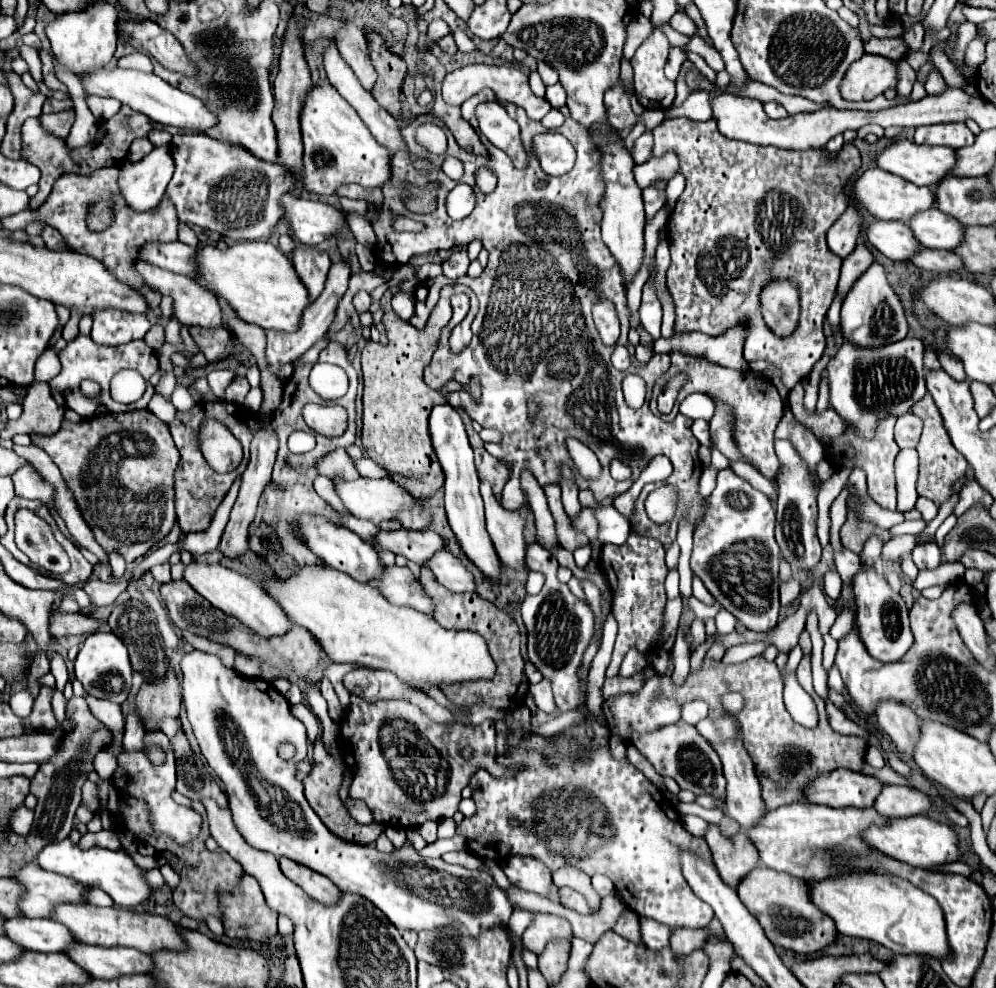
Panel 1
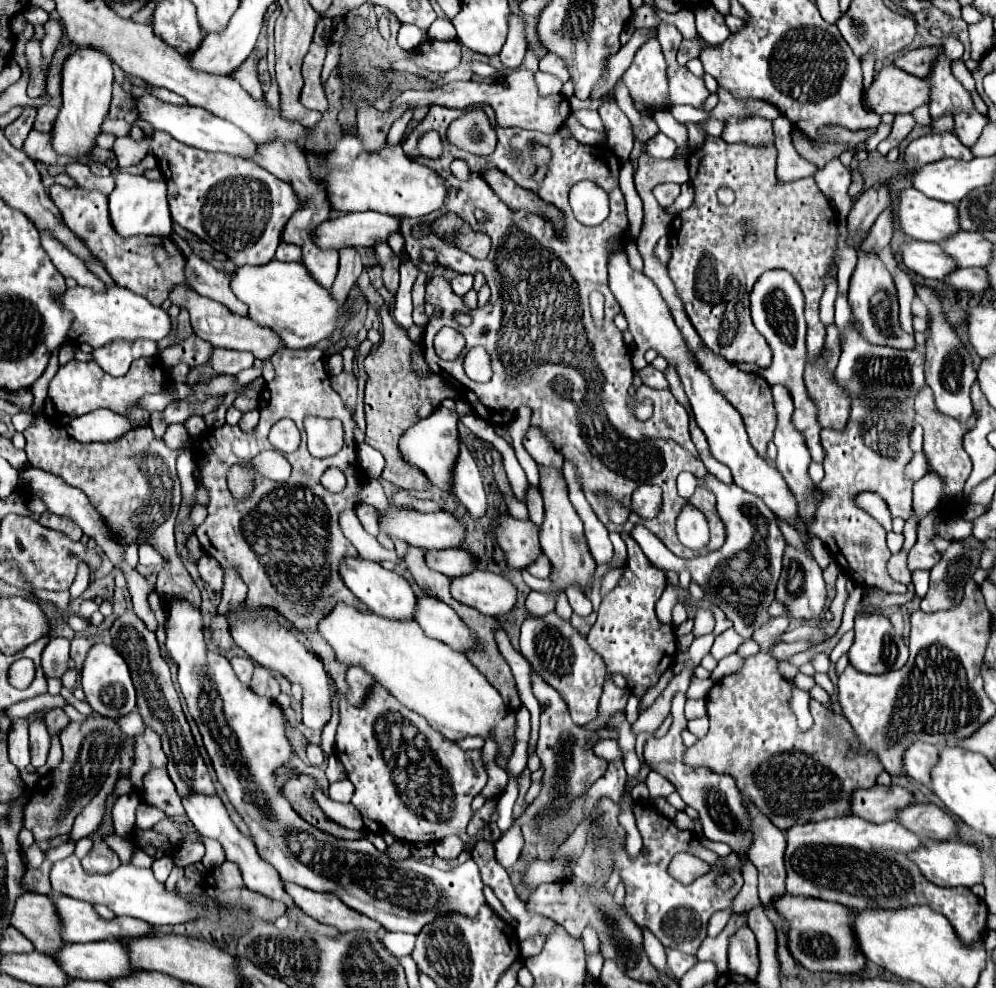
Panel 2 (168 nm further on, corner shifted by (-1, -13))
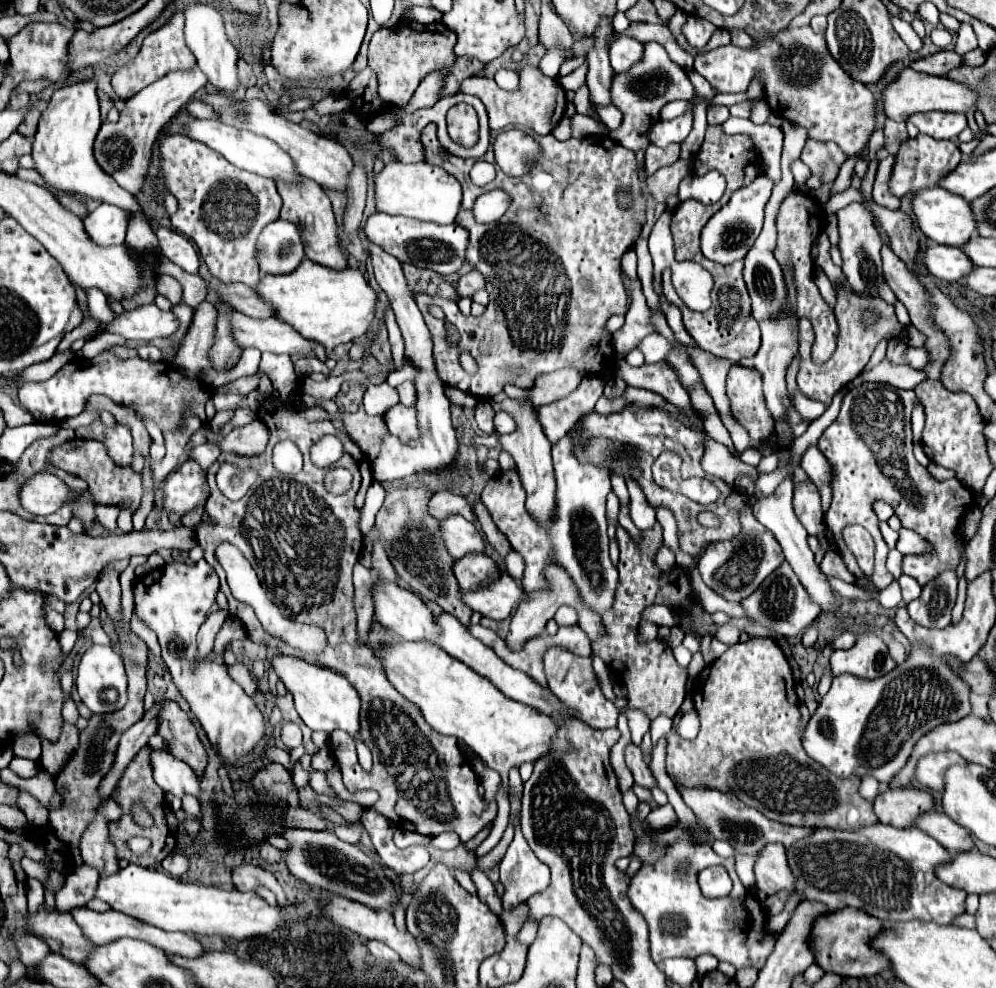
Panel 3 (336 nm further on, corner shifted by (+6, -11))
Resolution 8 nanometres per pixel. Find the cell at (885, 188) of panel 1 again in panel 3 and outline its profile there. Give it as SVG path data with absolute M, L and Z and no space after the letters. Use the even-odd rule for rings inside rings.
M942 187L934 189L924 189L914 195L914 213L916 213L916 223L922 229L922 233L940 245L954 245L960 247L966 241L972 239L976 233L976 219L972 213L970 203L964 197L956 197L956 193L950 193Z

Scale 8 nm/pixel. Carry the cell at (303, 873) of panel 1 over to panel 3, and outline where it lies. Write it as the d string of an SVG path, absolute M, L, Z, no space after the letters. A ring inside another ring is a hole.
M336 897L336 899L332 899L332 901L328 903L328 907L324 909L324 915L326 915L330 921L334 921L336 925L346 927L346 929L358 933L360 937L378 939L378 941L386 943L390 949L394 949L394 951L400 955L402 963L406 963L406 965L410 965L410 967L414 967L414 969L422 969L422 965L420 965L420 949L418 949L418 945L416 945L416 939L414 939L408 931L400 931L400 929L394 925L394 917L392 917L390 911L384 911L384 909L380 909L380 911L368 909L368 905L360 905L358 901L348 901L348 899L344 899L344 897Z

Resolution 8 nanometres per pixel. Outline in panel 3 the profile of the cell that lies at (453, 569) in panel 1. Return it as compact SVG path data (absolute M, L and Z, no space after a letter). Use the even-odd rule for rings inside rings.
M502 573L502 577L482 589L476 591L464 591L462 599L482 617L504 621L514 615L520 603L528 599L528 593L518 587L518 583L508 575Z

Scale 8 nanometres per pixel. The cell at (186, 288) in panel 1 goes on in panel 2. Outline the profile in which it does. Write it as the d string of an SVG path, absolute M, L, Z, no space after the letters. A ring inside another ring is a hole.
M175 285L169 293L169 301L181 309L187 309L191 315L191 327L193 333L197 337L201 337L203 341L209 341L213 347L223 347L223 349L237 349L237 351L251 351L257 359L267 359L269 355L273 355L277 349L283 347L281 339L269 331L267 327L261 327L257 323L253 323L249 317L239 317L233 315L223 303L217 303L209 297L201 297L199 293L195 293L193 289L185 287L185 285Z

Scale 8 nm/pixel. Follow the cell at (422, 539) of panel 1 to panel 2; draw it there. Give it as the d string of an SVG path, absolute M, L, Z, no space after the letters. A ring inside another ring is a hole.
M441 549L441 551L425 551L427 567L447 575L459 577L473 571L475 557L463 549Z

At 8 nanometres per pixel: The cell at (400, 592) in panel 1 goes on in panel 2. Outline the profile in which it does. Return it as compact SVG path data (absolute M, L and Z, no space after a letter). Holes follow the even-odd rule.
M417 593L415 621L423 627L425 635L451 645L455 651L465 653L475 645L473 635L463 625L459 615L443 601L433 599L425 593Z

